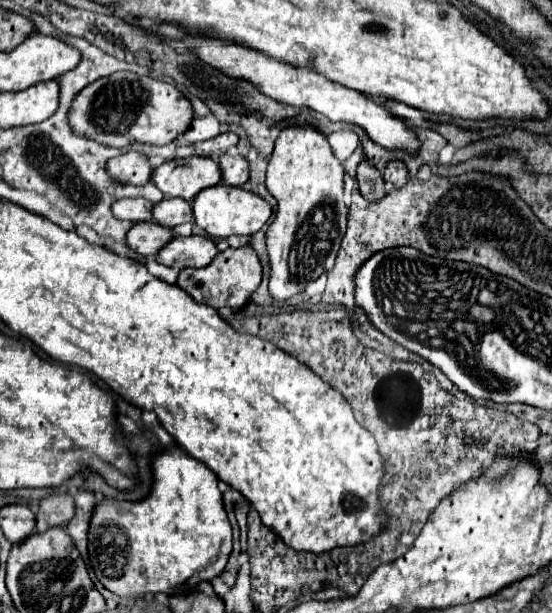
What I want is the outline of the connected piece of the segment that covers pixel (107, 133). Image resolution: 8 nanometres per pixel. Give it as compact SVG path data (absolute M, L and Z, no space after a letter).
M113 73L81 89L69 109L69 125L75 135L89 137L107 147L129 147L131 143L167 145L177 139L193 119L193 107L173 85L137 73Z

